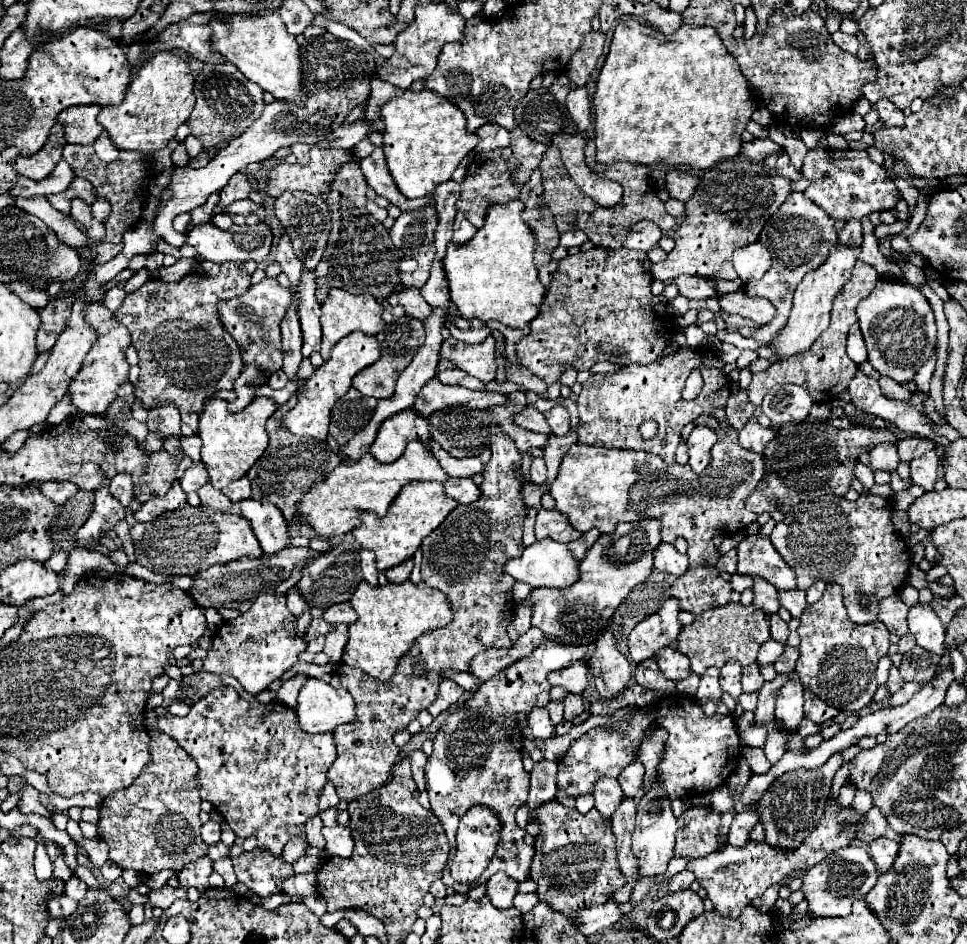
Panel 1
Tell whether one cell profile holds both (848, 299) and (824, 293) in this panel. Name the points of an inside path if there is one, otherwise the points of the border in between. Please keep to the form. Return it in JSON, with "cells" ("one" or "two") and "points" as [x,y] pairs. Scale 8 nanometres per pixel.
{"cells":"two","points":[[811,346],[822,334],[822,331],[825,331],[830,326],[833,302],[842,292],[843,286],[850,280],[852,269],[859,260]]}

